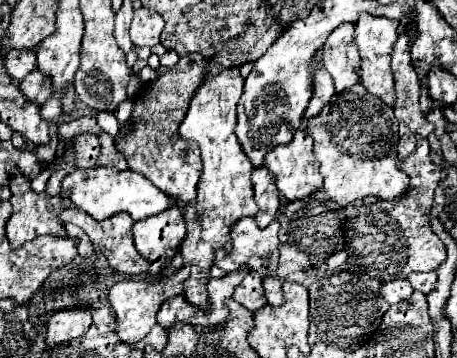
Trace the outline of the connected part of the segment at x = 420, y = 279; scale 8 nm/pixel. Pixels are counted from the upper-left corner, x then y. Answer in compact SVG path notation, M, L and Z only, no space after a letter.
M412 272L410 276L408 276L408 282L416 288L416 290L422 290L424 294L428 294L432 288L434 288L434 284L436 284L436 272Z

